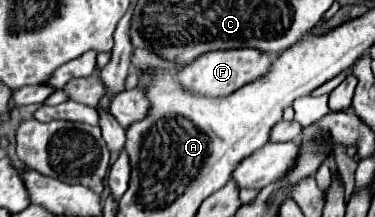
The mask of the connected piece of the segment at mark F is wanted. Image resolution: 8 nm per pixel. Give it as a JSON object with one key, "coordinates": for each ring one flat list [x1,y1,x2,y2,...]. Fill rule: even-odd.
{"coordinates":[[252,48,214,50,214,52,208,52,208,54,200,54,200,58,186,64,176,74,176,78,178,78,178,82,182,84,184,90,192,90,192,92,202,94,202,96,218,98,218,96,234,94,236,90,240,90,240,86,246,86,248,82,254,82,256,78,262,78,264,74,268,74,272,62,274,62,274,56,264,54,260,50,252,50]]}

